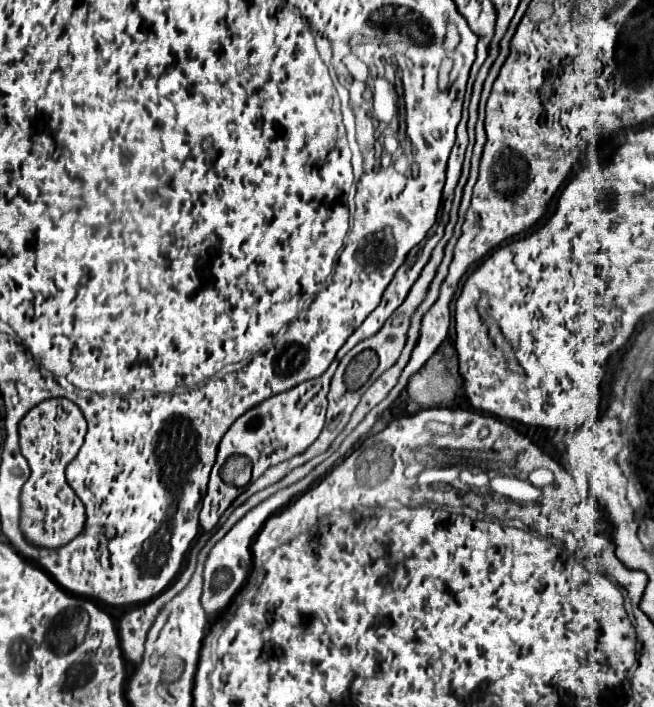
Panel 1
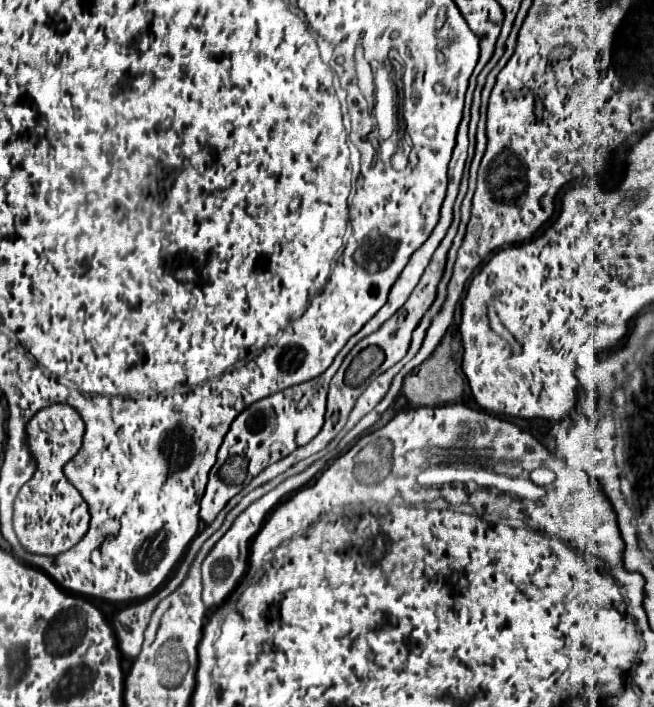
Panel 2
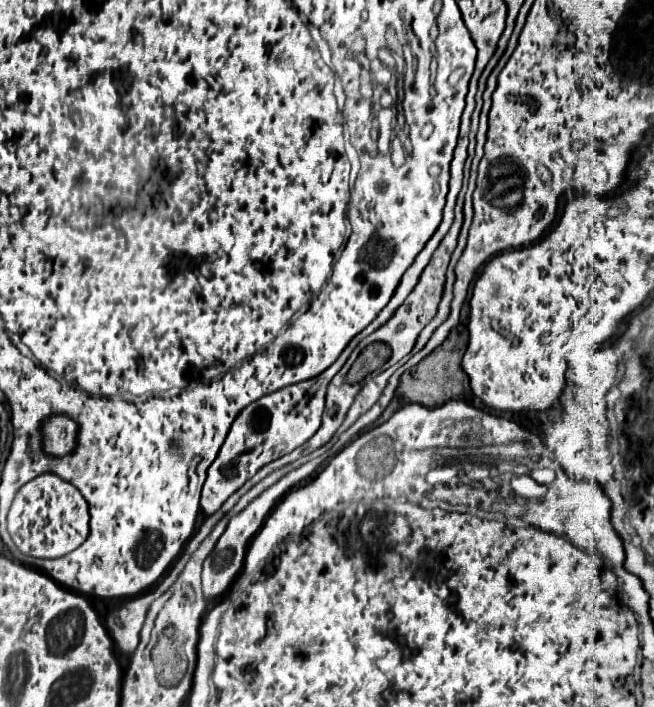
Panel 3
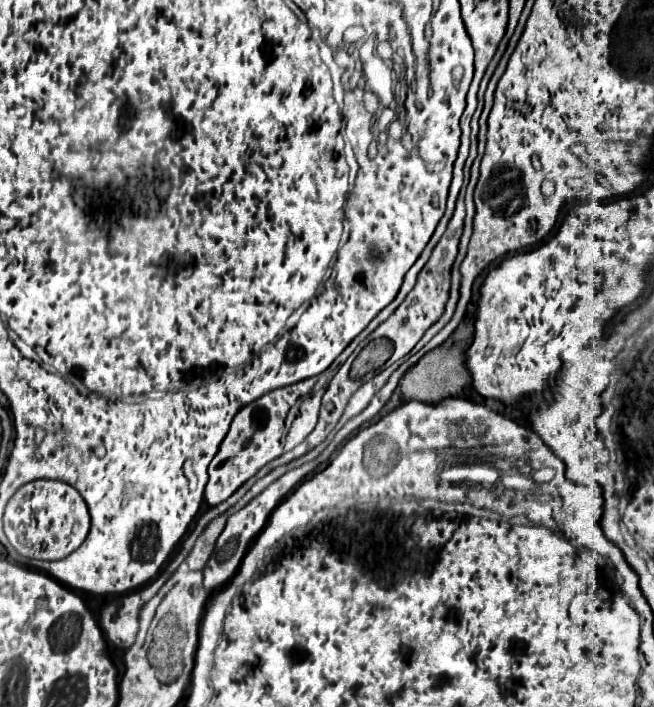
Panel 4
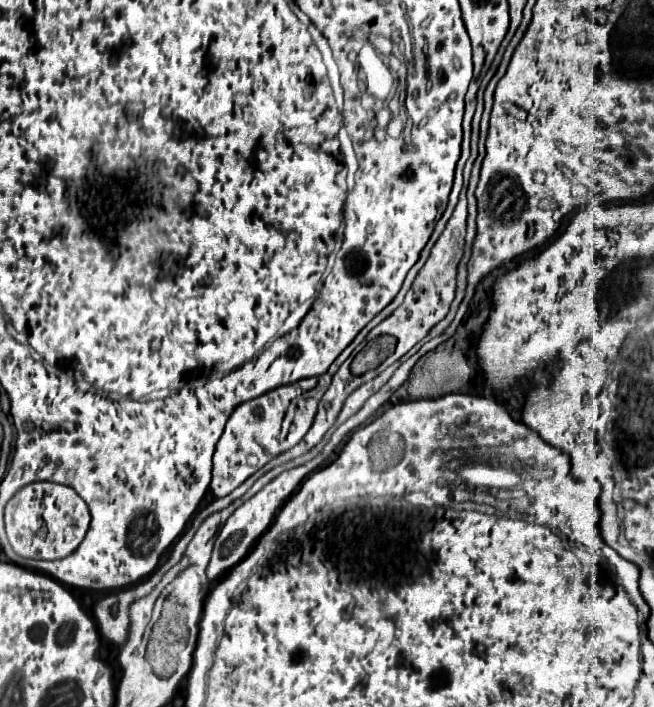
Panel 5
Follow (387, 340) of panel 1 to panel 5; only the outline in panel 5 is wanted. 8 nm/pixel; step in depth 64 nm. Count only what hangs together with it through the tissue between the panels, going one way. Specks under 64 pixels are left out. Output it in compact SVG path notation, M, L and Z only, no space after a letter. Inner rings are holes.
M462 192L460 200L456 204L456 210L454 210L452 218L446 224L446 230L442 232L442 236L434 244L434 248L430 252L430 258L424 264L424 268L418 272L408 296L404 298L404 302L386 320L382 320L374 328L374 332L390 334L398 342L396 352L380 368L386 368L392 362L396 362L398 358L402 358L416 342L420 342L430 332L432 326L436 326L448 314L448 308L450 308L450 302L454 300L454 290L456 290L456 268L458 268L458 262L462 258L462 248L464 248L466 216L468 216L468 212L466 212L466 196Z

